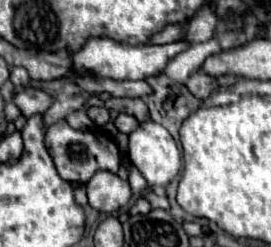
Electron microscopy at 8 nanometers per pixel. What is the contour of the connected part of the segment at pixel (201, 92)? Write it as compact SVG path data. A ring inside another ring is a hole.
M194 73L194 75L190 75L186 87L190 89L190 93L194 97L206 99L212 93L212 89L214 89L214 77L204 75L204 73Z

